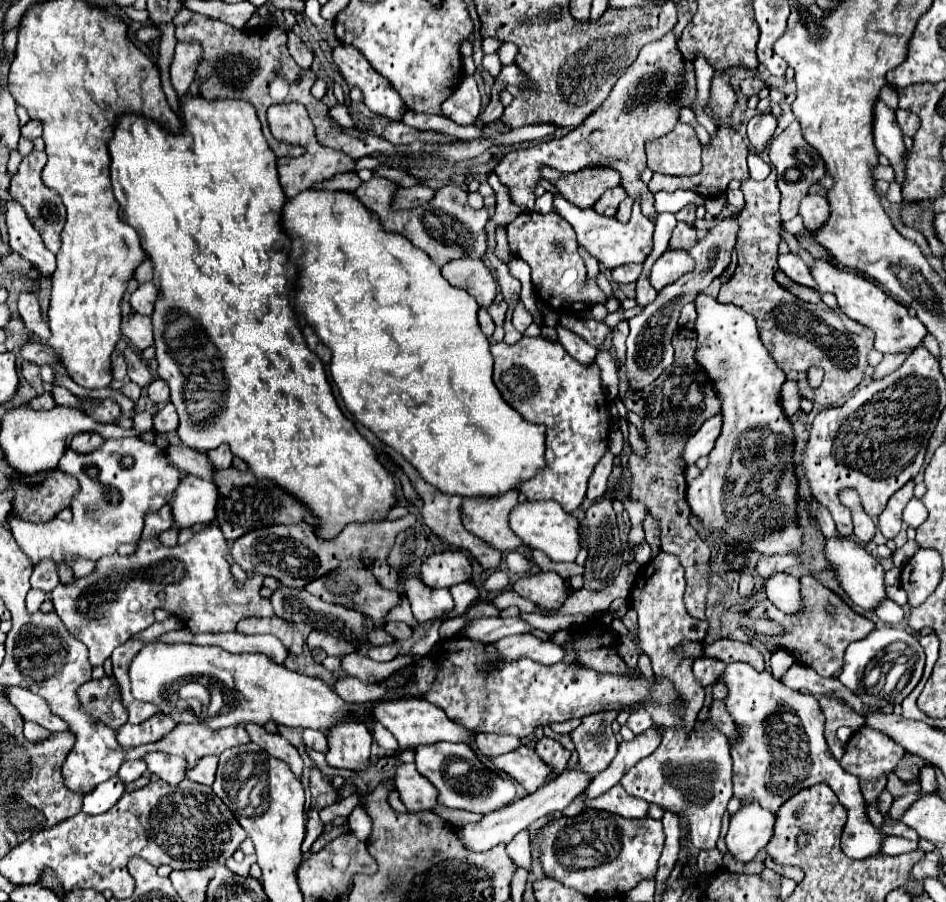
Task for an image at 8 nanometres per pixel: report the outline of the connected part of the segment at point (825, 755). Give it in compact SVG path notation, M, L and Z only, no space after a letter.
M737 662L727 664L717 680L727 686L725 706L739 732L739 738L729 740L729 750L733 758L733 796L741 800L741 806L757 800L763 808L777 814L783 802L793 794L823 782L829 784L839 802L851 810L851 818L841 834L841 848L847 856L861 860L877 854L881 848L881 834L903 836L919 842L919 834L903 822L889 820L881 830L871 826L857 778L849 778L849 774L837 766L837 760L827 748L823 736L825 716L813 694L791 690L781 680L773 678L771 672L757 672L749 664Z

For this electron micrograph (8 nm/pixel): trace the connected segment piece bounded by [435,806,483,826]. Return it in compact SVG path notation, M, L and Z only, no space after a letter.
M437 806L435 814L445 818L453 826L461 826L461 824L467 824L467 822L479 822L483 818L483 814L475 814L475 812L467 812L467 810L451 810L451 808L445 808L445 806Z

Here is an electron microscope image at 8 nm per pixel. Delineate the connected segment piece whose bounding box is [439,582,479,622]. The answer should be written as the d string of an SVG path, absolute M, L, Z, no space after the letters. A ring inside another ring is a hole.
M465 582L465 584L457 584L457 586L449 588L449 592L451 592L451 596L453 596L453 600L455 600L455 606L453 606L453 610L449 610L447 614L443 614L443 616L439 618L441 622L465 614L467 606L479 596L479 588L473 584L469 584L469 582Z

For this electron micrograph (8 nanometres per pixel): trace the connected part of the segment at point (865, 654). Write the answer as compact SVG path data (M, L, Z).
M887 626L881 630L873 630L873 634L869 634L867 638L849 644L845 650L845 662L843 662L843 668L839 674L839 682L863 700L863 692L859 690L859 684L861 684L865 666L875 658L875 654L879 650L883 650L885 646L889 646L893 642L905 642L907 646L911 646L915 642L915 636L907 630L903 630L901 626L899 628Z

